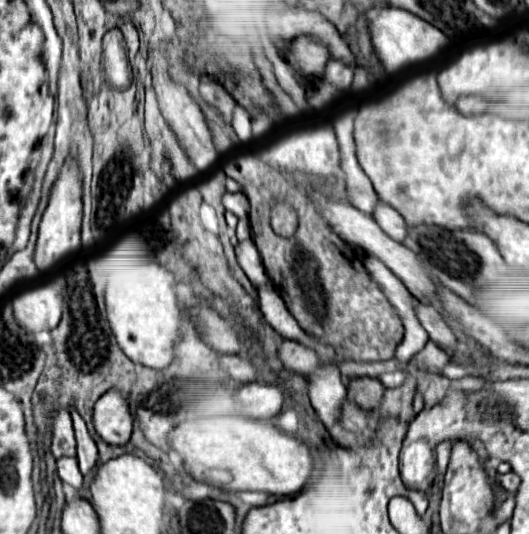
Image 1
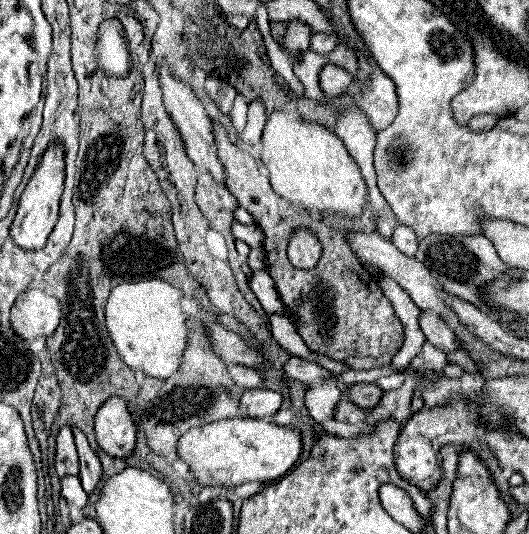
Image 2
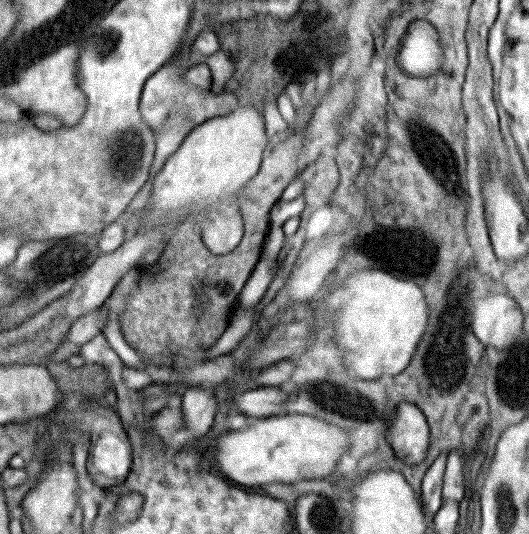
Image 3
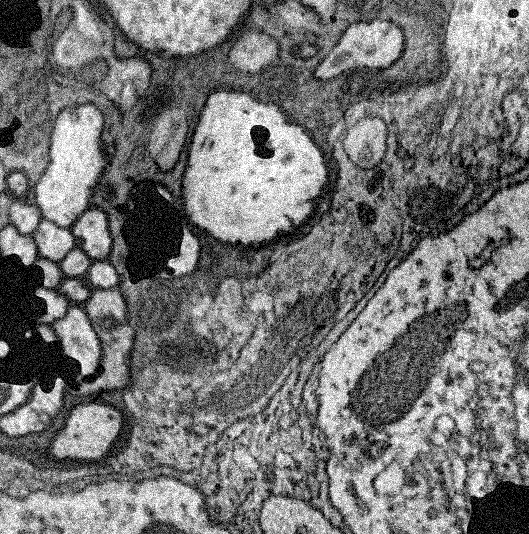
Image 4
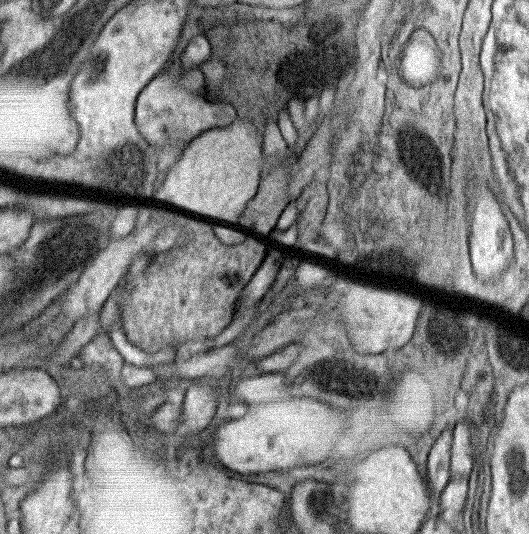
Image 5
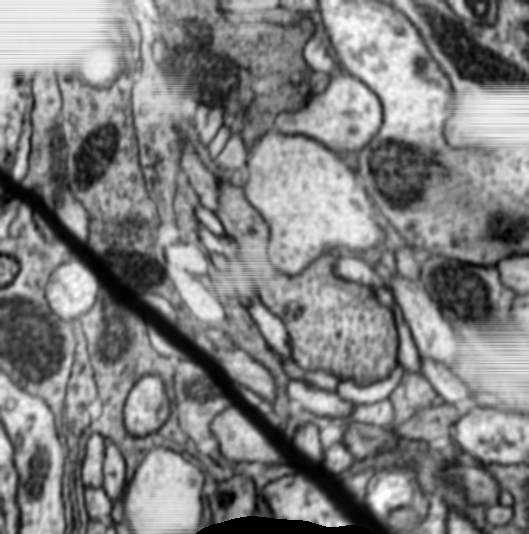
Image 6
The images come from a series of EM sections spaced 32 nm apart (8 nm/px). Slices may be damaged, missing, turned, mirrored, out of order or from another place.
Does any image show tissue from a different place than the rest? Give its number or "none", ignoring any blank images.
4

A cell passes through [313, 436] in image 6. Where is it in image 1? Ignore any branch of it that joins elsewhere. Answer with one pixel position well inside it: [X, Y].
[324, 389]

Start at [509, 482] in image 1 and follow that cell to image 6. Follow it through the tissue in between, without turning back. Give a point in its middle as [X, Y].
[497, 516]

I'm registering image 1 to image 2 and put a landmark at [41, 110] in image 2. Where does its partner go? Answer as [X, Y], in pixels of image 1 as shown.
[53, 135]

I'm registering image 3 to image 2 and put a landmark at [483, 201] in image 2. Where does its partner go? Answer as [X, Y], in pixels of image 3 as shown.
[30, 206]

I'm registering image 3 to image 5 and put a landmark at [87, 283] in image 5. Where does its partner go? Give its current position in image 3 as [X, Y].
[80, 292]

